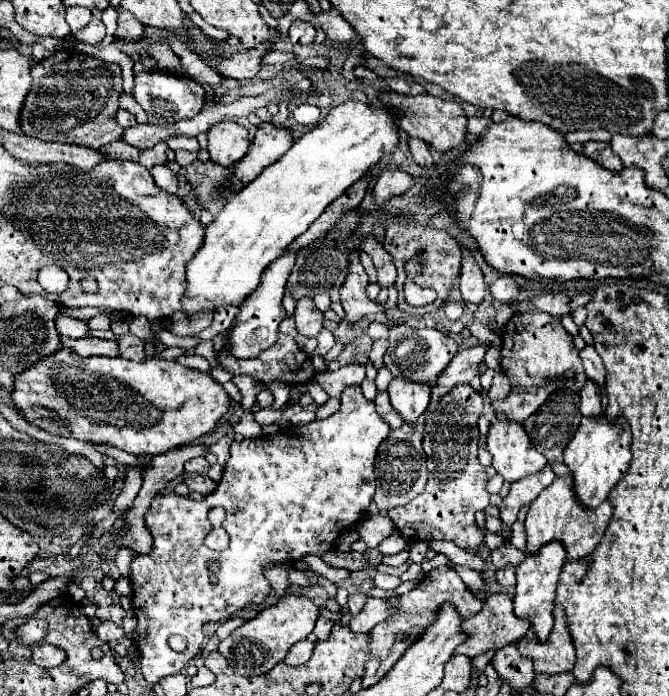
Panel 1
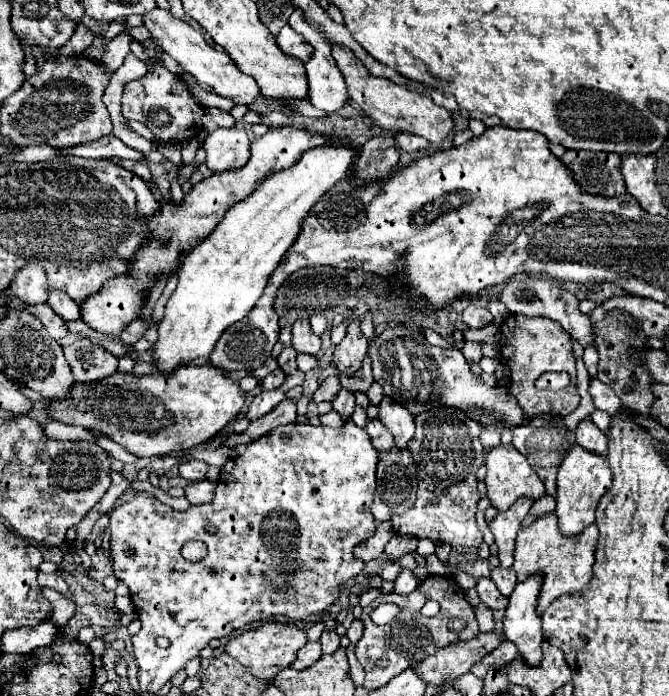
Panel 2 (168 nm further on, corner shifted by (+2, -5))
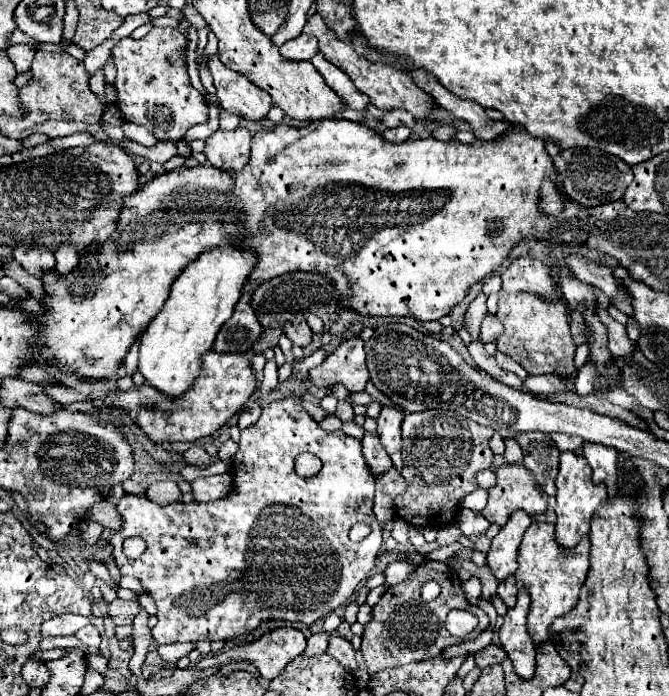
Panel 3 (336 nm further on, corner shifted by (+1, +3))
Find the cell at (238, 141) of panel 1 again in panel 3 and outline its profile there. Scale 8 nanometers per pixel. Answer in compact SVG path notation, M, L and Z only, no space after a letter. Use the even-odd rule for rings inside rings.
M247 128L237 130L217 130L205 140L205 156L211 166L227 172L239 172L249 162L251 134Z

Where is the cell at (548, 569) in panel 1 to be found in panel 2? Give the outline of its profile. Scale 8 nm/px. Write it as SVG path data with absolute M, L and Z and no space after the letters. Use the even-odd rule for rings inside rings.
M542 574L518 582L504 614L504 636L516 644L530 666L538 666L542 660L542 618L536 610L540 586Z

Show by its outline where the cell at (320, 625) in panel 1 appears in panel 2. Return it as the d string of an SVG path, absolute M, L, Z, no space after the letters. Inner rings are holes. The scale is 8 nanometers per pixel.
M324 630L320 636L320 644L322 644L324 654L332 654L332 650L340 646L340 636L334 630Z

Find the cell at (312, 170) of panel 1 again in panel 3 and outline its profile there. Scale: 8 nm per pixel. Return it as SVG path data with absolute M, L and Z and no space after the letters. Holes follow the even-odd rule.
M215 248L211 252L201 254L195 262L191 262L181 272L181 276L171 286L171 294L169 294L169 300L165 302L163 310L149 322L145 334L141 336L137 370L143 374L145 384L153 386L155 390L159 390L161 394L165 394L171 400L179 398L181 394L185 394L185 390L189 390L193 386L193 382L197 380L199 370L201 370L201 356L211 350L219 328L223 326L223 322L227 322L231 318L233 308L241 296L241 286L245 284L255 262L257 262L257 258L251 250Z

